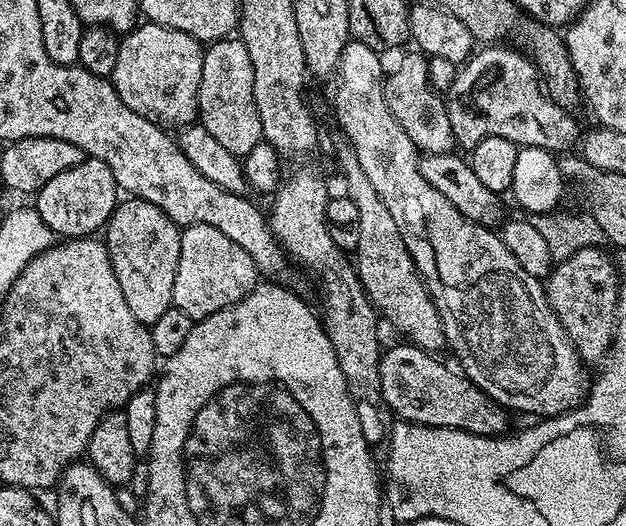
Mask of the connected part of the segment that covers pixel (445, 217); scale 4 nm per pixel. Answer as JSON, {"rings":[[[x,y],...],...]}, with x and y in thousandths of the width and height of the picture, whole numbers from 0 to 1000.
{"rings":[[[559,74],[529,152],[532,221],[545,241],[543,257],[567,285],[580,331],[586,331],[593,354],[599,354],[599,369],[612,376],[612,392],[618,392],[625,414],[631,414],[637,445],[644,445],[644,460],[704,601],[716,667],[730,675],[735,705],[810,779],[847,783],[851,795],[903,789],[928,770],[944,736],[944,715],[928,702],[931,686],[922,656],[903,633],[903,622],[877,580],[869,538],[842,521],[842,513],[823,498],[823,487],[810,475],[799,447],[789,435],[740,414],[740,407],[733,407],[733,399],[727,399],[727,392],[720,392],[720,384],[714,384],[714,376],[708,376],[708,369],[676,338],[668,285],[618,202],[609,114],[610,108],[593,87]]]}

